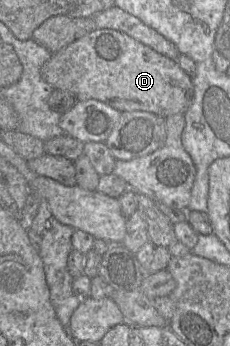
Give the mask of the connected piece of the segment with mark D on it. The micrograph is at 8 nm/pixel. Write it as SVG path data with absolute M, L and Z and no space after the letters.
M97 29L79 37L58 52L41 68L42 78L54 89L68 91L77 101L98 100L120 111L146 111L166 118L184 114L194 94L192 77L178 64L127 34L113 29Z

